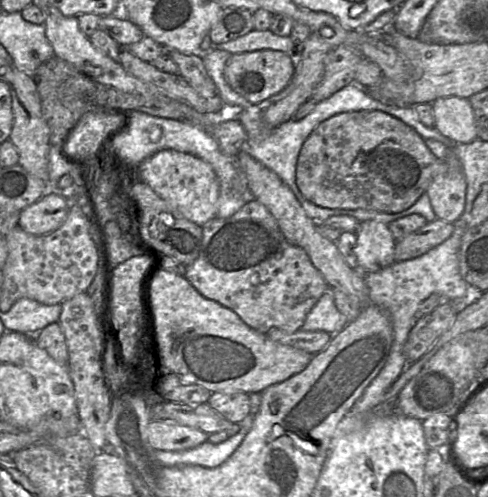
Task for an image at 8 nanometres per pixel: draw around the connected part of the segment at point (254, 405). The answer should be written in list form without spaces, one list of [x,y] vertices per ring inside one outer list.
[[[251,393],[249,399],[249,415],[239,423],[239,432],[226,441],[213,444],[207,440],[195,448],[181,451],[154,450],[154,458],[160,465],[168,467],[199,465],[215,468],[220,466],[237,450],[252,427],[254,417],[260,408],[261,393]]]

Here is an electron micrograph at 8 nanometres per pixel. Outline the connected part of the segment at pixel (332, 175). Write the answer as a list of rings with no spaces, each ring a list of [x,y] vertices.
[[[356,111],[335,115],[313,130],[298,156],[296,183],[308,201],[323,208],[398,213],[411,207],[432,181],[446,171],[447,164],[430,151],[412,127],[381,111]]]

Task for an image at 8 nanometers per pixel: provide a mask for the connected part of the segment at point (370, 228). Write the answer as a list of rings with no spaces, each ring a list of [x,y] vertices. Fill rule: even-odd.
[[[376,220],[359,223],[354,253],[361,272],[377,272],[394,262],[395,239],[388,225]]]

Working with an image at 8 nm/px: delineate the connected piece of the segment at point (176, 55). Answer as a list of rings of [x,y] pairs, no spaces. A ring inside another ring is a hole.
[[[165,49],[177,63],[179,73],[203,96],[213,97],[218,94],[218,89],[208,75],[202,55],[186,54],[176,49]]]

